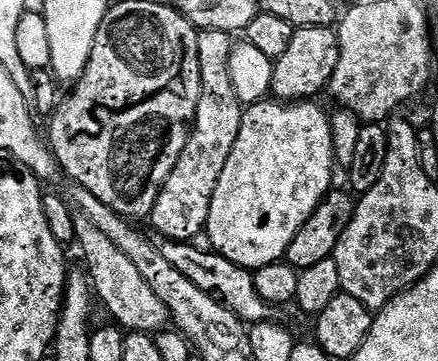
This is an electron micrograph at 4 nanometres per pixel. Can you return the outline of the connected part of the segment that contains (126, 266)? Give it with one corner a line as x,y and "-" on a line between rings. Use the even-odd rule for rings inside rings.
78,214
74,218
74,237
77,247
84,256
84,262
94,286
94,290
107,312
123,331
156,332
163,331
170,322
169,312
160,298
152,293
135,265
116,246
110,238
105,237
87,216
-
167,324
167,325
166,325
-
166,325
166,326
165,326

